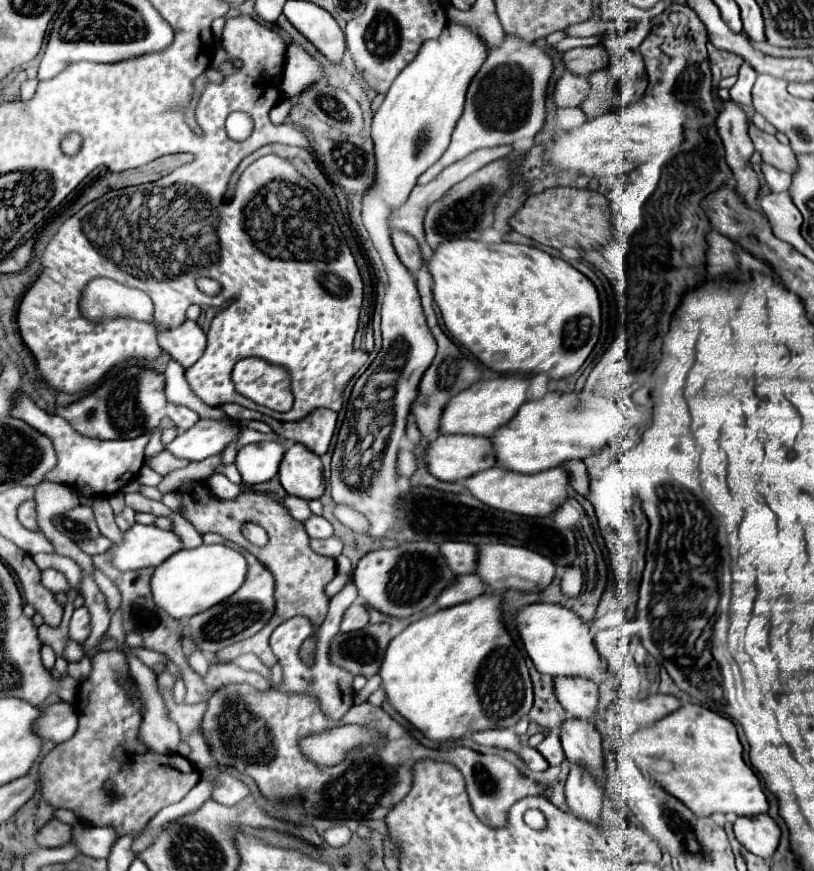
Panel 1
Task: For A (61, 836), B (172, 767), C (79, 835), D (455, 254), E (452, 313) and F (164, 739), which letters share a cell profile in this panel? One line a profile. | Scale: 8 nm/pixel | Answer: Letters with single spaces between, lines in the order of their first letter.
A
B
C
D E
F

